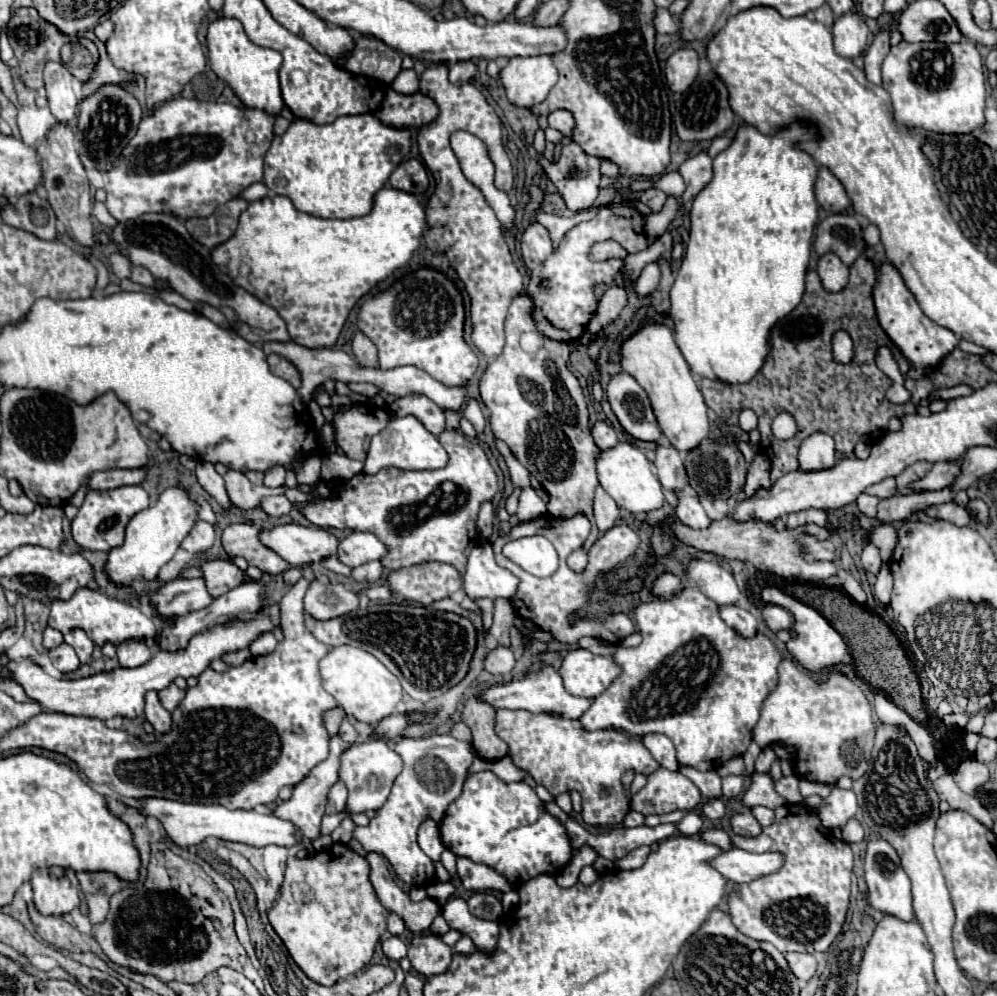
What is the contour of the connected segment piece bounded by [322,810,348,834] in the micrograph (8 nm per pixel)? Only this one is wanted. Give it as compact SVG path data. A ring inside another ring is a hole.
M346 810L336 812L336 814L330 814L330 816L324 816L324 818L322 818L322 834L330 834L334 828L338 828L340 822L342 822L346 816L348 816Z

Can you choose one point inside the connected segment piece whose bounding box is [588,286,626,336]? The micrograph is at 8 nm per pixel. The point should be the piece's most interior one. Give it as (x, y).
(614, 299)

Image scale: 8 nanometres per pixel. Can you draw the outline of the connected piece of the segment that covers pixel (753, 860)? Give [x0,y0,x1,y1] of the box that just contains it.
[710,848,784,884]

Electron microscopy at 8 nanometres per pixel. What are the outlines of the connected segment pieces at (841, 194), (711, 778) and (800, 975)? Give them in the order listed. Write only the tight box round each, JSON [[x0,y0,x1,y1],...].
[[814,166,850,212],[680,766,722,798],[786,952,816,980]]

